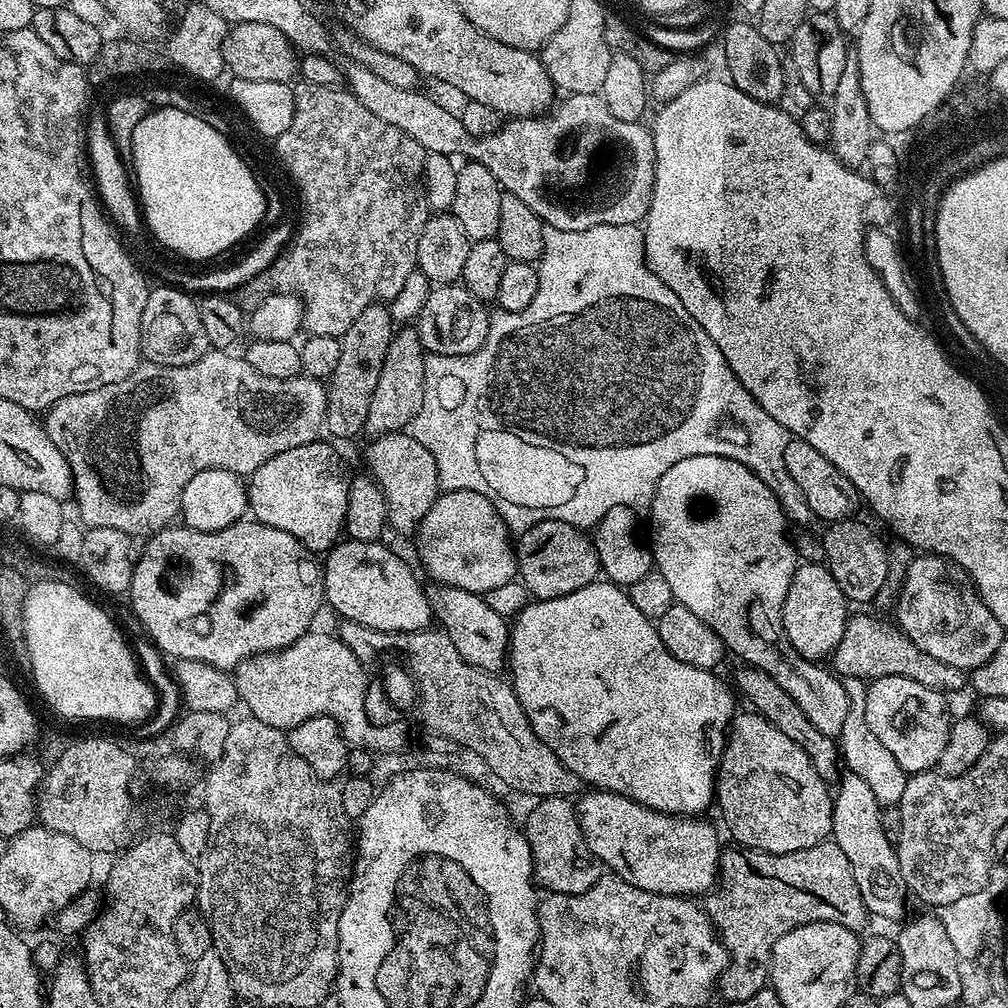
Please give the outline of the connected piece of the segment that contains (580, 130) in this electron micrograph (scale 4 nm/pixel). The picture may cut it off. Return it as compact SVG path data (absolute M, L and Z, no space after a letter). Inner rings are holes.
M353 63L350 70L346 72L346 84L352 92L354 98L358 102L362 102L366 109L375 114L376 117L382 118L382 122L390 122L390 126L398 126L398 130L402 130L402 134L410 134L410 138L414 138L414 142L418 142L418 146L424 148L425 153L437 152L449 158L457 158L456 156L464 156L468 160L477 160L482 166L486 166L486 170L490 170L490 174L494 174L494 178L499 182L501 189L505 193L522 198L522 202L526 202L526 206L530 206L530 210L534 210L534 214L538 214L538 218L544 221L545 225L558 230L590 230L590 226L598 226L599 224L640 224L644 217L648 214L648 207L652 201L652 191L654 190L654 178L656 177L656 151L654 150L654 142L652 141L652 133L645 125L640 122L623 121L614 118L614 114L610 114L610 110L606 106L604 97L591 92L590 94L574 94L573 96L565 95L564 101L553 103L547 112L538 116L518 116L508 118L500 124L498 128L488 136L472 136L469 131L462 126L459 115L455 111L451 112L448 108L443 108L436 100L431 100L428 96L423 96L422 91L415 88L403 89L397 86L390 86L375 74L370 74L370 70L366 70L363 66Z

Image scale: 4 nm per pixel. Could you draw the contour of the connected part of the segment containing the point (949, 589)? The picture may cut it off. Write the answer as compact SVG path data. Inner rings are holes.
M920 554L913 559L894 600L895 606L895 623L900 631L908 635L910 642L914 642L918 650L926 650L926 654L931 654L941 662L950 662L950 666L965 670L982 666L1006 638L1006 629L1000 625L998 618L994 618L994 614L990 614L986 602L982 602L964 570L942 556Z

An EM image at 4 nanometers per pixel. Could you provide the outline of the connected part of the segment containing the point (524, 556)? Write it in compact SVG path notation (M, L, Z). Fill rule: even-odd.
M543 520L519 533L515 541L518 579L529 597L538 600L562 598L582 586L590 586L601 575L595 543L587 531L561 520Z

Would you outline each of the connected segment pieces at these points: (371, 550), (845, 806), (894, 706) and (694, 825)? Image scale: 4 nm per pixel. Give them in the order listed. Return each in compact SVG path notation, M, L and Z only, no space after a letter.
M341 539L328 549L322 560L324 570L324 599L327 607L337 612L337 617L358 622L367 628L383 632L413 632L429 627L430 609L424 593L425 585L420 584L412 568L396 552L391 552L384 542L371 540Z
M845 771L839 777L839 784L840 789L835 789L832 801L831 839L850 861L854 870L854 882L858 882L862 902L868 907L869 913L873 917L881 916L884 920L903 921L904 899L909 899L910 893L902 878L896 846L884 833L880 817L882 805L868 783L856 773Z
M887 676L871 681L867 685L866 723L875 735L894 754L898 765L907 774L926 772L935 769L942 758L942 750L946 746L946 738L950 738L953 717L948 716L948 704L945 693L930 690L930 686L922 686L922 682L910 682L910 678Z
M588 790L575 801L576 817L586 838L586 846L598 857L600 863L611 875L621 876L630 886L654 894L700 898L712 891L720 874L720 853L722 843L716 828L707 824L704 818L667 816L665 812L655 812L622 794Z

